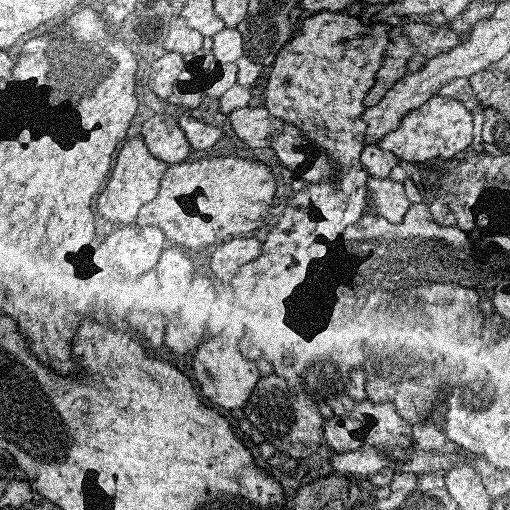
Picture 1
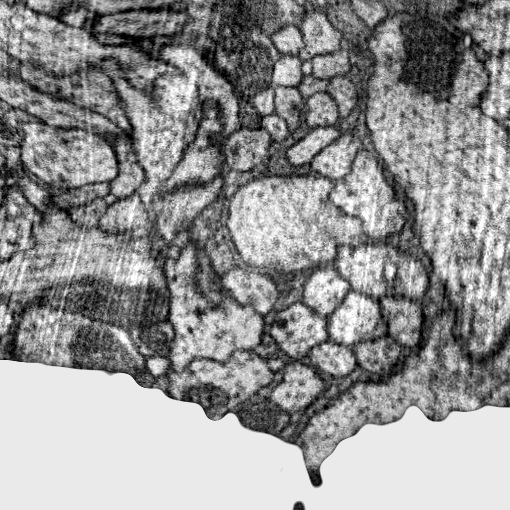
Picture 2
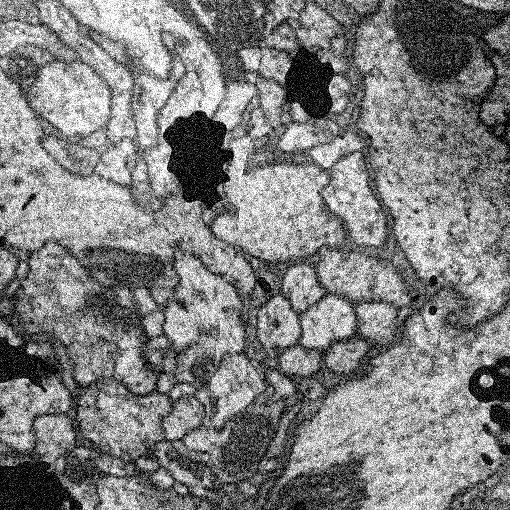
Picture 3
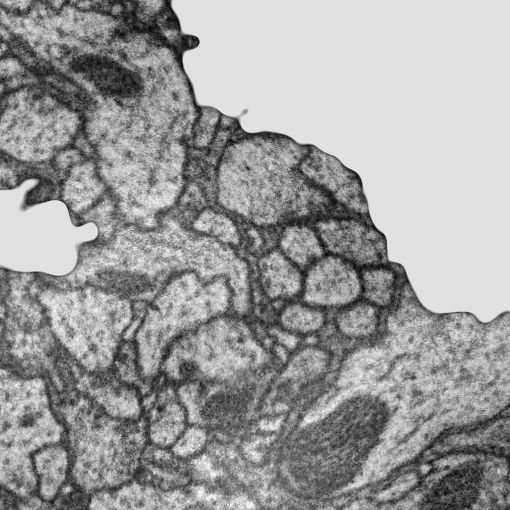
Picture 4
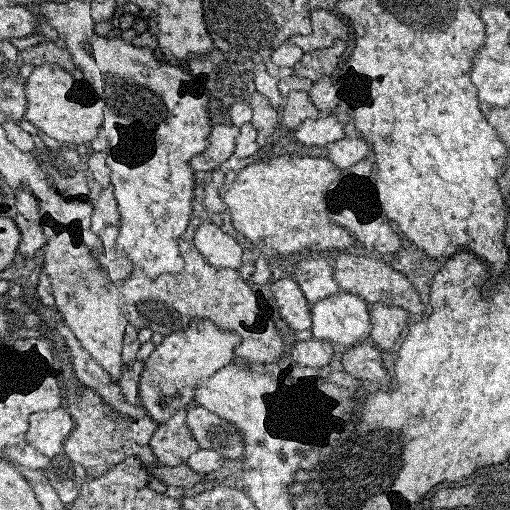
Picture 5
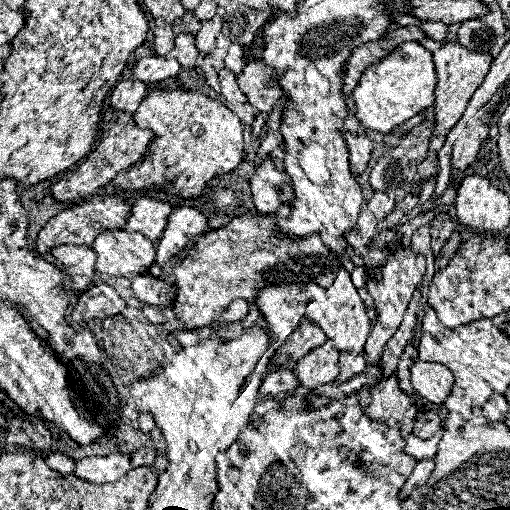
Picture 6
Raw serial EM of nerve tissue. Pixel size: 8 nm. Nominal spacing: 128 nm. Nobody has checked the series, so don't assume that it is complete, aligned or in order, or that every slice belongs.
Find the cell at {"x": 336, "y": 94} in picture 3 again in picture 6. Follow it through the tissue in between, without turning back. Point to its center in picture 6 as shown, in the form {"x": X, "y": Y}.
{"x": 164, "y": 38}

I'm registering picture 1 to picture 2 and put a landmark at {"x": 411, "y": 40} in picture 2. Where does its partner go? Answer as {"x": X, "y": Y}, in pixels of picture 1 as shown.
{"x": 91, "y": 23}

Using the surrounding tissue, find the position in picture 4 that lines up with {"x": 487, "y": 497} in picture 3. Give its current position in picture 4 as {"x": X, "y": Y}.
{"x": 480, "y": 440}

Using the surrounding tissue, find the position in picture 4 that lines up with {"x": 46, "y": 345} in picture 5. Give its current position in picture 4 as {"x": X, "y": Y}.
{"x": 43, "y": 380}

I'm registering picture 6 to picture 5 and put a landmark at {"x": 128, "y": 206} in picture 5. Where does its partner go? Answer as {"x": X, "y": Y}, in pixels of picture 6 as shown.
{"x": 338, "y": 154}

